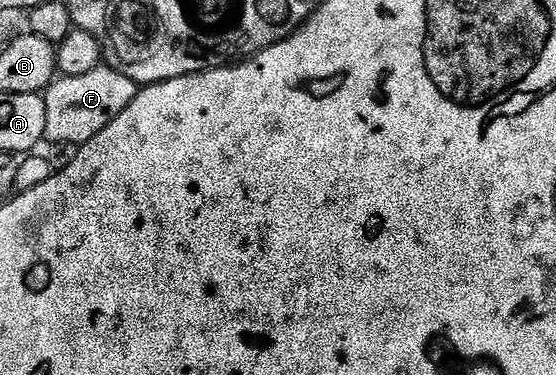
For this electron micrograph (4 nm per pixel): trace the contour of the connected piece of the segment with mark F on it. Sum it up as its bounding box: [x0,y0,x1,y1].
[43,66,139,144]

